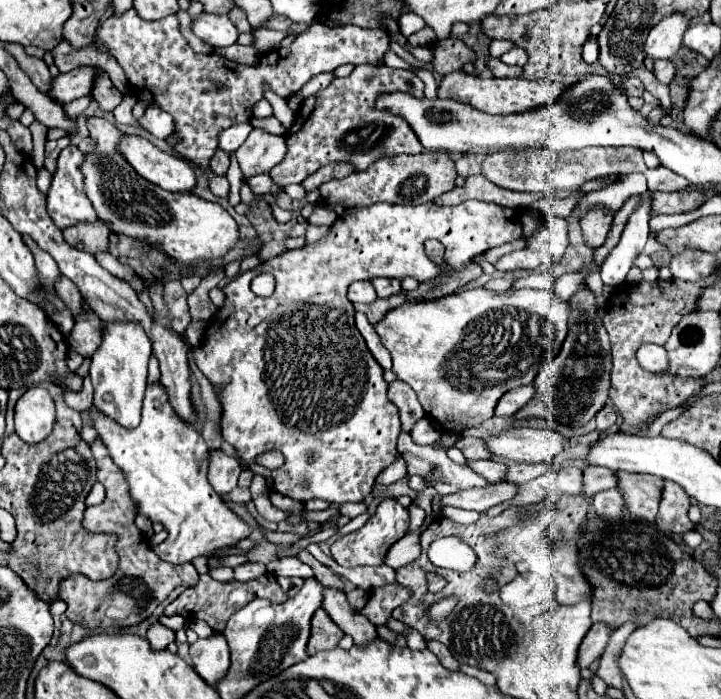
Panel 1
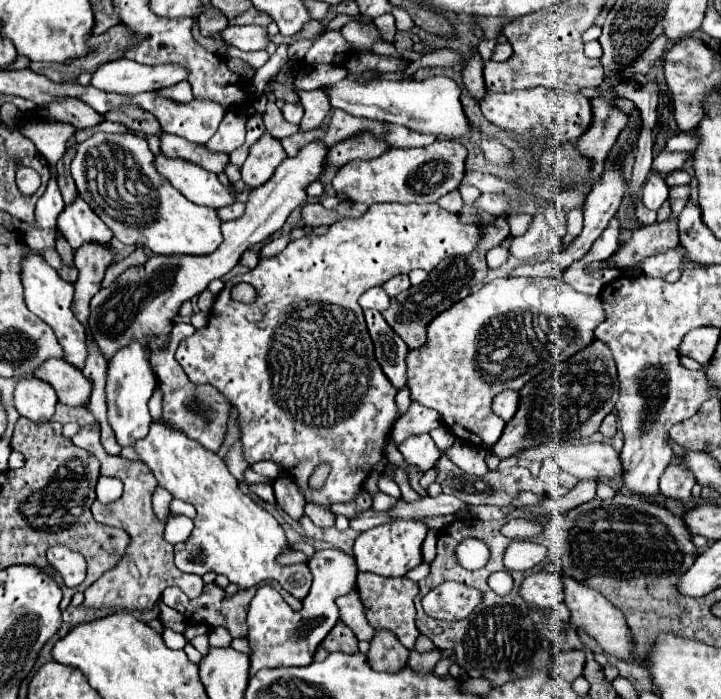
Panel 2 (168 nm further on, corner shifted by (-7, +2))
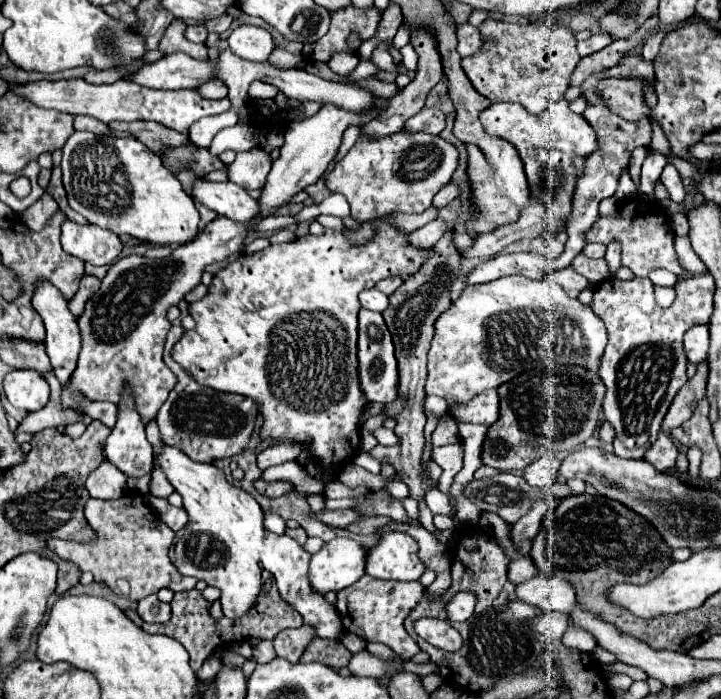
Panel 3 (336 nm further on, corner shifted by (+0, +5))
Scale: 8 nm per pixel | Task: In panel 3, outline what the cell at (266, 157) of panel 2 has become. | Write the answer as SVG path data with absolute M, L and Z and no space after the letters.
M260 146L246 152L238 152L236 160L228 166L228 178L230 182L236 182L246 190L260 190L270 172L270 164L270 154Z

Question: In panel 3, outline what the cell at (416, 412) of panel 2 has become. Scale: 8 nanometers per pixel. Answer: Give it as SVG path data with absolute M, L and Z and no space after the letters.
M426 396L426 400L424 400L424 414L426 414L426 416L432 414L432 416L440 418L440 416L444 416L446 412L448 412L448 406L446 406L446 402L444 402L442 398Z

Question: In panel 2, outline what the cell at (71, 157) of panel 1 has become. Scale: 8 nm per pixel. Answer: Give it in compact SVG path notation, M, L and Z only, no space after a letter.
M77 197L75 203L65 207L57 219L57 229L69 241L73 251L77 251L85 243L101 243L109 245L113 239L111 229L87 207L87 203Z

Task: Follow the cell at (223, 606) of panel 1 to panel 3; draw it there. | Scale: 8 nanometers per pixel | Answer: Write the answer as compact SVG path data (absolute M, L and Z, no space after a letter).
M273 582L267 594L258 596L260 600L240 618L228 618L222 616L220 620L210 616L210 602L202 596L202 592L198 590L188 590L188 592L176 592L172 598L172 618L168 624L144 624L142 628L146 632L152 634L166 634L174 640L178 640L190 654L190 666L194 672L198 672L198 668L202 666L202 662L208 658L208 654L214 648L224 648L230 642L240 642L250 638L260 638L260 640L272 640L274 634L280 632L280 628L298 628L304 624L302 616L288 604L282 600L282 596L278 594L277 587Z

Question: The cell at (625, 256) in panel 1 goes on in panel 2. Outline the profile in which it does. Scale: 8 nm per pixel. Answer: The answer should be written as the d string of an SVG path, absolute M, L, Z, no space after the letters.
M651 173L643 185L641 201L647 209L659 209L667 201L667 193L669 193L669 187L667 187L663 175Z

